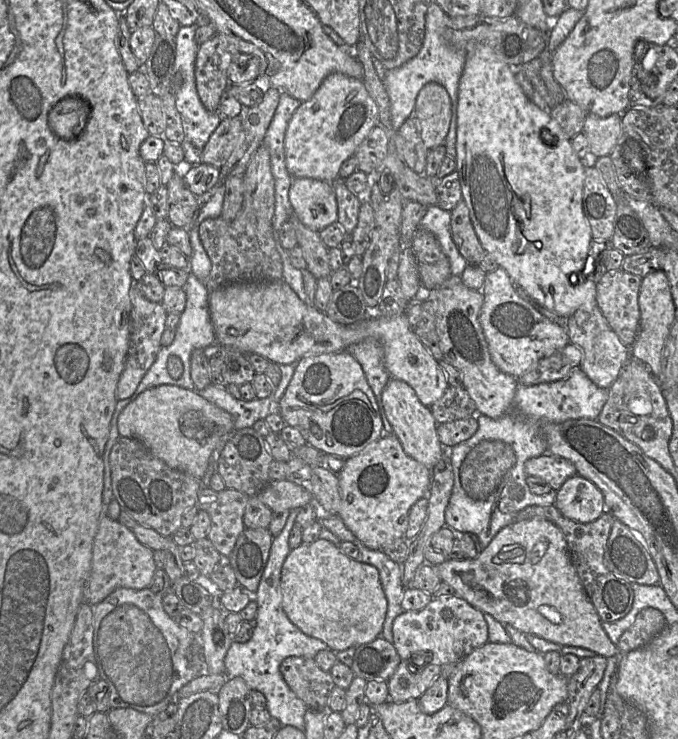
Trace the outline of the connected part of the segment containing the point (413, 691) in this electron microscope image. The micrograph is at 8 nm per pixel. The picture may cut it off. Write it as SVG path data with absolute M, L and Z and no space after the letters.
M401 662L388 679L389 700L394 703L419 699L432 682L440 675L442 666L428 664L416 667L409 662Z

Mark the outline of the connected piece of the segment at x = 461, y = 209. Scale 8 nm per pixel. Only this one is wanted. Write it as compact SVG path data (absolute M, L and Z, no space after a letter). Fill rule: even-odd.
M461 199L451 210L450 228L452 239L459 253L470 264L479 264L484 249L474 230L469 210Z

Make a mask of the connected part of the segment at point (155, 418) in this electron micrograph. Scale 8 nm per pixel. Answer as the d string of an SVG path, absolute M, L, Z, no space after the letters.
M176 385L148 388L130 402L118 417L120 436L141 441L170 468L201 480L220 438L234 428L233 417L196 391Z

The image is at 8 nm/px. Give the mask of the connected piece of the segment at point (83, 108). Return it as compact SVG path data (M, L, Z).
M65 97L59 100L48 114L51 131L63 140L70 140L82 133L89 119L89 106L79 97Z

